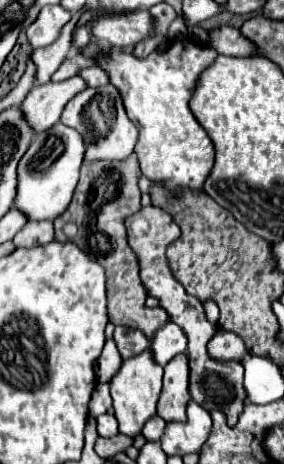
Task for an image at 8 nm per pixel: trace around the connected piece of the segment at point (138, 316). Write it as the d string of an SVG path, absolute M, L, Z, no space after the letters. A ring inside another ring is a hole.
M130 154L130 158L126 158L124 162L116 162L116 160L98 160L98 162L84 162L84 164L82 164L82 176L80 176L80 182L78 182L78 186L76 186L76 192L74 192L72 204L68 206L68 218L66 218L66 212L64 212L64 214L60 214L60 216L58 216L56 220L54 220L54 228L56 228L56 240L58 240L58 242L66 242L66 240L72 240L72 242L76 242L76 244L80 246L80 250L82 250L82 252L86 252L88 256L92 256L92 258L94 258L96 262L100 262L100 264L104 266L104 270L106 270L106 294L108 294L108 316L110 316L110 322L114 322L114 324L124 324L124 326L130 326L130 328L138 328L138 330L140 330L140 332L144 332L144 334L146 334L146 338L150 340L150 338L154 338L154 330L158 330L158 326L164 326L164 324L168 324L168 322L170 322L170 316L166 316L166 310L160 310L160 306L158 306L158 308L148 308L148 306L146 306L146 298L148 298L148 292L146 292L146 288L142 286L142 280L140 280L140 274L138 274L138 258L136 258L136 254L134 254L132 250L128 250L128 240L126 240L126 226L124 226L124 220L126 220L126 218L128 218L130 214L136 214L136 212L140 210L140 188L138 188L138 180L140 180L140 174L142 174L142 172L140 172L140 166L138 166L138 158L136 158L136 154ZM66 220L70 220L70 222L74 222L74 224L76 224L76 226L74 226L74 230L70 230L70 232L68 232L68 228L66 228Z

